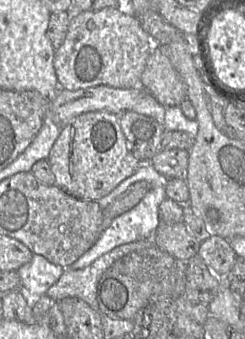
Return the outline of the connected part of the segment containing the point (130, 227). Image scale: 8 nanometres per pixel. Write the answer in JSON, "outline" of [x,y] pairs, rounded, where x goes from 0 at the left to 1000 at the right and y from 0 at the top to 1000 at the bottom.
{"outline":[[[576,481],[531,522],[502,531],[441,575],[396,590],[396,599],[420,617],[449,605],[486,575],[506,569],[539,543],[563,534],[596,534],[616,549],[584,587],[527,622],[469,640],[449,667],[404,696],[384,723],[327,761],[318,761],[282,791],[339,794],[380,776],[396,761],[441,746],[478,726],[563,708],[616,708],[649,664],[649,605],[682,581],[673,569],[682,531],[686,528],[649,513],[612,481]]]}

